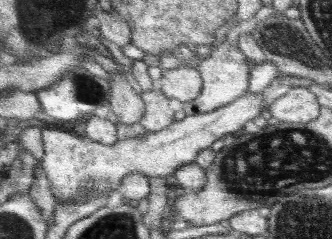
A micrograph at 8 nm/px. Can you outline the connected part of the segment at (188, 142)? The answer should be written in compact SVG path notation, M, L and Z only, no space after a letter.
M246 92L212 112L186 115L166 129L148 131L141 138L126 138L112 145L82 142L76 134L64 132L61 128L45 128L42 132L44 157L40 160L41 170L48 174L49 188L57 206L72 203L85 191L96 197L104 197L116 191L128 174L140 173L148 179L160 178L176 173L182 166L195 163L202 150L214 146L223 136L244 129L244 125L258 118L263 110L266 108L262 92Z

